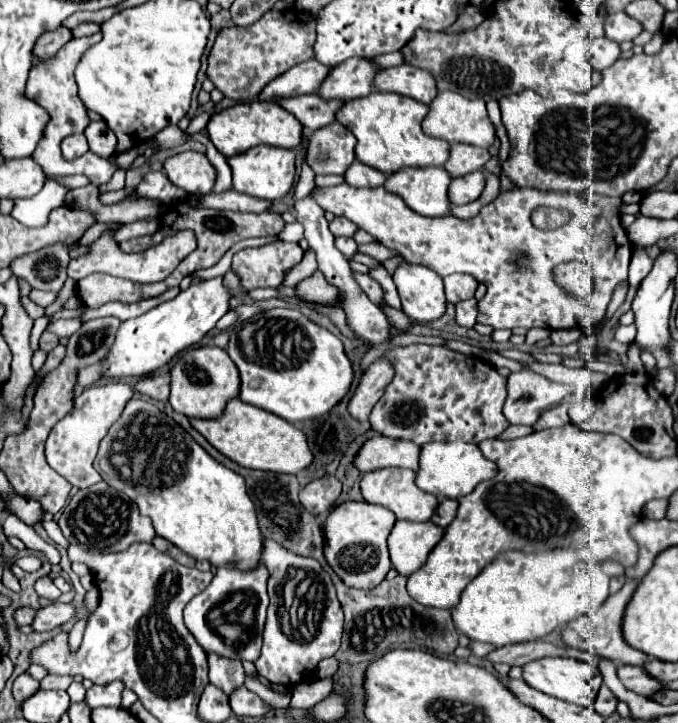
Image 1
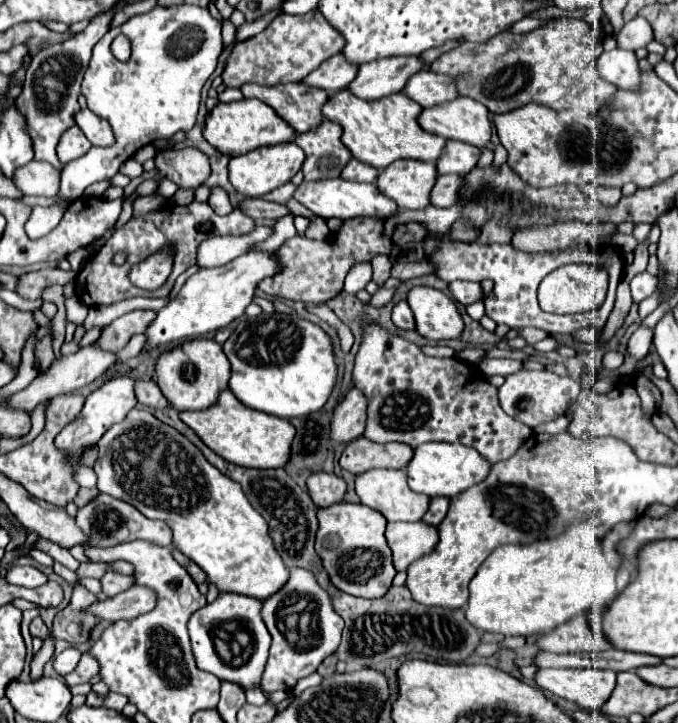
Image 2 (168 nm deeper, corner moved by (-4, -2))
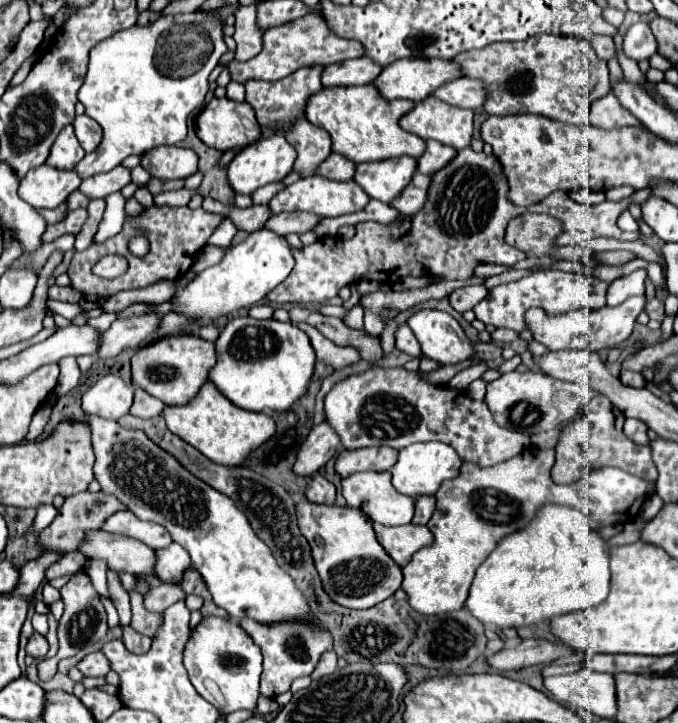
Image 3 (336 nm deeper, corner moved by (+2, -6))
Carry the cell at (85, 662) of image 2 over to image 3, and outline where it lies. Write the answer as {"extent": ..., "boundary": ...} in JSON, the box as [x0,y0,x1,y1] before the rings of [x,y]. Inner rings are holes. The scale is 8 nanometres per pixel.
{"extent":[77,652,111,676],"boundary":[[[101,652],[87,654],[87,656],[77,664],[77,668],[83,672],[83,676],[105,676],[105,674],[111,670],[107,658],[105,658]]]}

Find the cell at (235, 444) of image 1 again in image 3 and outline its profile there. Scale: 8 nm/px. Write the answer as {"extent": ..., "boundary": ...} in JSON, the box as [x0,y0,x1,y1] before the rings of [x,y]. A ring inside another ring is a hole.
{"extent":[163,382,275,466],"boundary":[[[207,382],[187,406],[165,406],[163,418],[173,434],[195,446],[211,462],[223,466],[243,466],[247,454],[275,434],[275,420],[271,416],[237,408],[215,388],[213,382]]]}

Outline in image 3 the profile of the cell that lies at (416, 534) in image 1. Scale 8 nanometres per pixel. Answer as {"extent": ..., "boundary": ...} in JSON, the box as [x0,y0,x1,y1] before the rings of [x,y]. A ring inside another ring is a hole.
{"extent":[375,524,433,566],"boundary":[[[375,524],[375,534],[379,544],[385,548],[385,552],[395,560],[397,566],[405,566],[411,556],[429,546],[433,542],[433,534],[429,532],[427,526],[415,526],[415,524],[405,524],[405,526],[383,526]]]}

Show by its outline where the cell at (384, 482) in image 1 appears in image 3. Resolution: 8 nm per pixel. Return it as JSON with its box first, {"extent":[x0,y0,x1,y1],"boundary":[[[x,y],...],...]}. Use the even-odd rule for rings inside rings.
{"extent":[341,472,415,526],"boundary":[[[355,472],[341,480],[343,484],[343,496],[347,500],[347,506],[363,510],[373,522],[379,522],[383,526],[401,526],[409,524],[415,514],[415,500],[407,498],[405,494],[399,494],[391,484],[391,472]]]}

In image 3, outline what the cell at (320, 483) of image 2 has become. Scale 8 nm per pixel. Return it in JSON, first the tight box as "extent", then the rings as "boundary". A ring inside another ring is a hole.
{"extent":[305,472,337,506],"boundary":[[[319,472],[313,474],[313,478],[305,490],[307,500],[311,500],[313,504],[329,504],[331,506],[331,504],[335,504],[335,494],[337,494],[337,488]]]}

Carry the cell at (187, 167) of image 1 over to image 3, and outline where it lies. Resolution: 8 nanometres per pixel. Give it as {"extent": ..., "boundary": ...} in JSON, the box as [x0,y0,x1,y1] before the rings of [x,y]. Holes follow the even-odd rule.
{"extent":[141,146,199,180],"boundary":[[[159,146],[147,152],[141,166],[155,178],[161,180],[183,180],[197,172],[199,156],[191,148]]]}

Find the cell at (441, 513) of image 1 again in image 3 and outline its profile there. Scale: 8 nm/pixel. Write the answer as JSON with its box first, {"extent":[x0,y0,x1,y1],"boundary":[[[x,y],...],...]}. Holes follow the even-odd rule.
{"extent":[413,496,435,524],"boundary":[[[423,496],[415,500],[415,518],[413,524],[427,524],[431,520],[431,514],[435,512],[435,498]]]}

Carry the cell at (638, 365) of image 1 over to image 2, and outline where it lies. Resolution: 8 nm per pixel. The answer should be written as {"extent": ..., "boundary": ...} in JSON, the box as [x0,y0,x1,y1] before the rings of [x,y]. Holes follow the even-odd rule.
{"extent":[629,326,653,358],"boundary":[[[639,326],[629,340],[629,354],[635,358],[647,356],[647,352],[651,348],[651,340],[653,340],[653,328]]]}

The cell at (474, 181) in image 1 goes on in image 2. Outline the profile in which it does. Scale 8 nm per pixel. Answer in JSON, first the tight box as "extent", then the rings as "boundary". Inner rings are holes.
{"extent":[431,174,461,208],"boundary":[[[445,174],[445,176],[437,176],[437,182],[433,186],[431,192],[431,206],[437,208],[449,208],[457,202],[457,186],[461,186],[461,176],[457,174]]]}

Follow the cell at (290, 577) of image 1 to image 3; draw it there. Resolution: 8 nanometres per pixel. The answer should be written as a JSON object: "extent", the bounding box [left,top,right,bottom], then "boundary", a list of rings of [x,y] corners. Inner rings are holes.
{"extent":[239,618,333,698],"boundary":[[[245,618],[239,624],[253,638],[253,642],[261,646],[263,652],[261,694],[267,698],[287,692],[295,678],[309,676],[315,670],[321,654],[333,648],[331,634],[327,628],[323,628],[321,622],[315,622],[315,626],[307,626],[307,622],[275,622],[275,626],[261,626],[261,622],[251,622],[249,618]],[[291,650],[301,650],[303,656],[297,658],[291,654]]]}

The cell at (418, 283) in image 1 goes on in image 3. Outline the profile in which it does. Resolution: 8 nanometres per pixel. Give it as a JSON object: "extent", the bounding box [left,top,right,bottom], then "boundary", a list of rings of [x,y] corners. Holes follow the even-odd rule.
{"extent":[407,308,477,366],"boundary":[[[423,308],[415,312],[407,324],[415,332],[423,356],[437,360],[443,366],[477,358],[461,324],[443,310]]]}

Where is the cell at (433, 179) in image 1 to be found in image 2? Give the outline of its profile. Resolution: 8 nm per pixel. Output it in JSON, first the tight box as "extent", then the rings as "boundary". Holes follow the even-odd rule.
{"extent":[377,160,437,210],"boundary":[[[397,160],[379,170],[377,188],[399,208],[423,210],[429,206],[429,194],[433,190],[435,178],[437,170],[433,162]]]}

